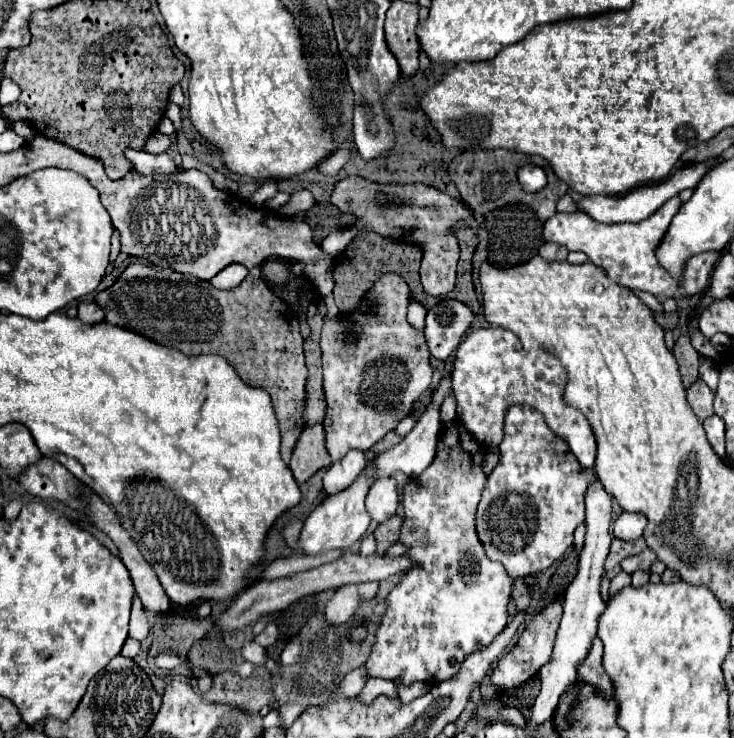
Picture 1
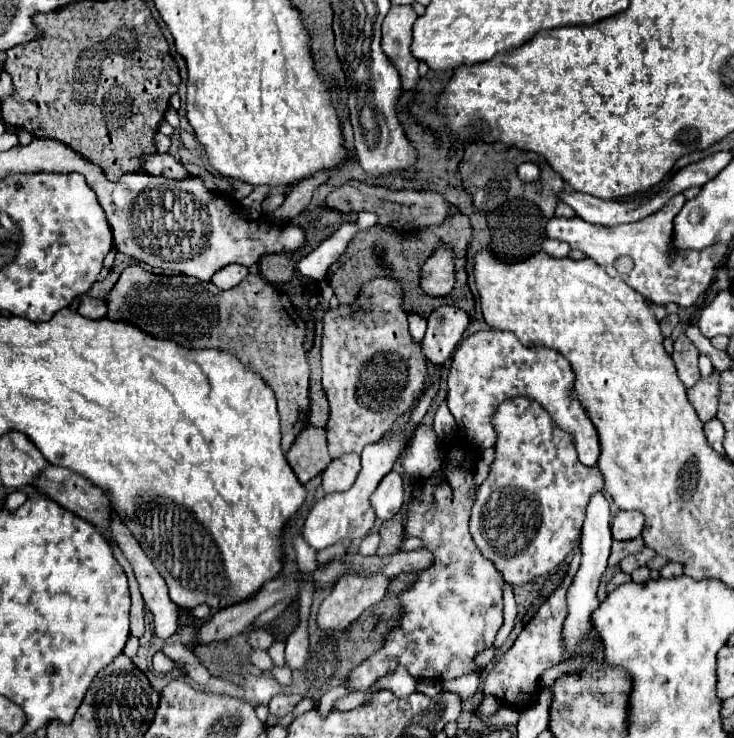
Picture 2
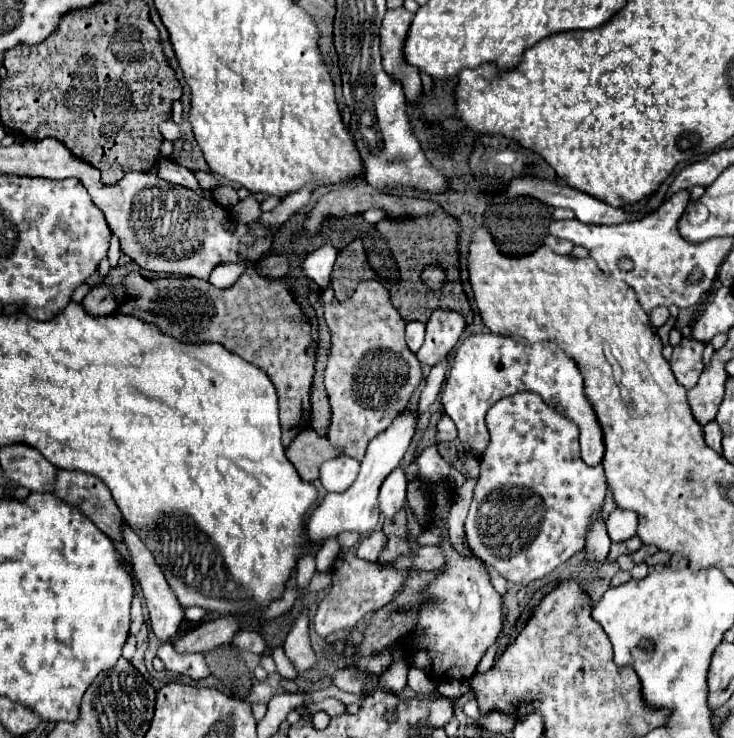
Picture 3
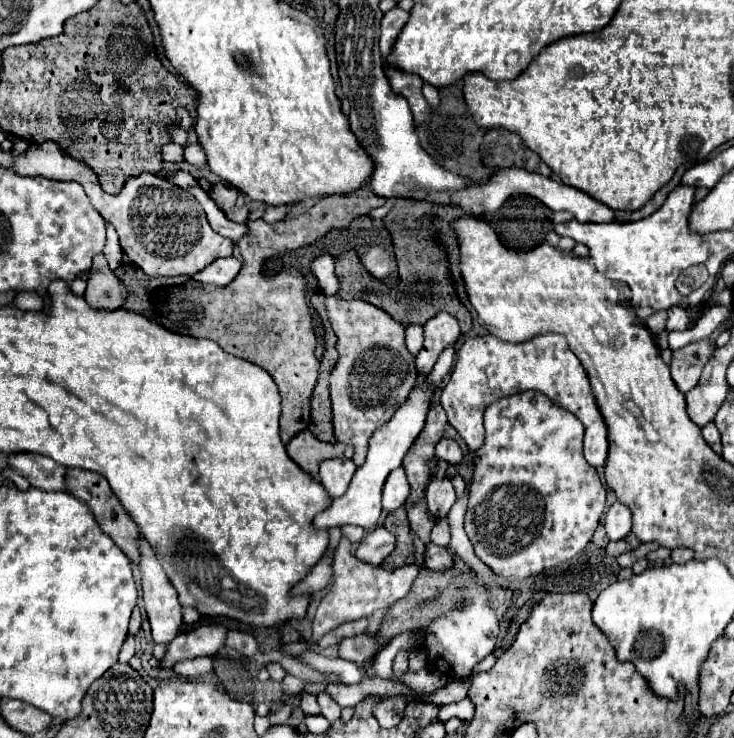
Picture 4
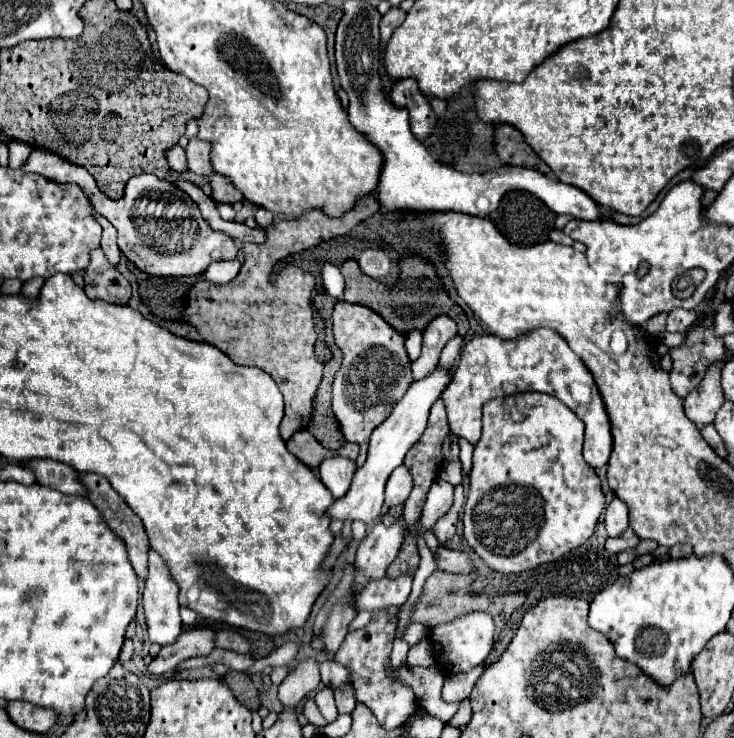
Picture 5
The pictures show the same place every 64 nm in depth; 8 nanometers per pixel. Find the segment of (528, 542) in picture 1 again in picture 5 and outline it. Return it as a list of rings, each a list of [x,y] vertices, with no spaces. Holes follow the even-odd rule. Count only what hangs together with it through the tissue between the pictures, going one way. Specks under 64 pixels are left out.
[[[542,392],[490,400],[484,406],[482,422],[484,430],[480,442],[474,446],[470,490],[462,512],[464,538],[470,548],[486,566],[500,574],[522,574],[580,548],[594,534],[598,518],[606,508],[600,478],[582,458],[584,422],[560,400]]]

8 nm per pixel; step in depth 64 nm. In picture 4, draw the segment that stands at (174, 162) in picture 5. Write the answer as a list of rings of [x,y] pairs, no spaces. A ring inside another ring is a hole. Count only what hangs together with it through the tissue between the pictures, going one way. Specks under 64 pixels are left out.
[[[166,144],[162,148],[162,158],[168,160],[168,162],[180,162],[182,160],[182,148],[178,144]]]

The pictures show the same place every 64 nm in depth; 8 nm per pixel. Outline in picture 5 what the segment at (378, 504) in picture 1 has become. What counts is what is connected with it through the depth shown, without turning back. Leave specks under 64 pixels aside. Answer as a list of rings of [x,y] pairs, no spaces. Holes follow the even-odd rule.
[[[398,466],[386,482],[384,506],[392,508],[392,506],[398,506],[398,504],[404,504],[410,490],[412,490],[412,476],[406,470],[406,466]]]

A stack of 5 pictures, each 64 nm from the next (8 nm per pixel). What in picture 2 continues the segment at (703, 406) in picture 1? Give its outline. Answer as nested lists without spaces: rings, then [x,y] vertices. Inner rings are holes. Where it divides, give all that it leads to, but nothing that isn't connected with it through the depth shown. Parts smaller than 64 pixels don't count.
[[[718,370],[708,380],[698,380],[696,386],[688,390],[688,400],[696,408],[696,414],[702,422],[708,422],[716,416],[718,406]]]

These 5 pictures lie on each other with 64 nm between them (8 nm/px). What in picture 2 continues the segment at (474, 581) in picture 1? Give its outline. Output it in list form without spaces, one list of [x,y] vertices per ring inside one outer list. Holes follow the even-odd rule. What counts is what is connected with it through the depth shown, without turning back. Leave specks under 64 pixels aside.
[[[452,440],[446,444],[446,454],[448,454],[448,462],[442,462],[442,468],[438,468],[438,472],[434,472],[432,478],[424,480],[424,486],[420,488],[420,496],[410,500],[408,520],[404,526],[404,538],[412,538],[412,536],[420,538],[424,542],[422,548],[432,552],[434,560],[428,568],[416,572],[416,582],[410,588],[398,594],[398,602],[400,602],[398,624],[392,626],[392,630],[384,636],[384,646],[350,672],[350,682],[354,690],[366,690],[382,676],[394,672],[398,666],[406,668],[418,680],[426,678],[426,680],[438,680],[442,684],[442,682],[460,678],[466,672],[472,672],[474,656],[494,644],[494,638],[502,626],[504,576],[500,576],[500,570],[480,554],[468,530],[470,510],[478,492],[478,488],[474,486],[478,452],[474,452],[466,440],[462,440],[462,444],[458,440]]]

